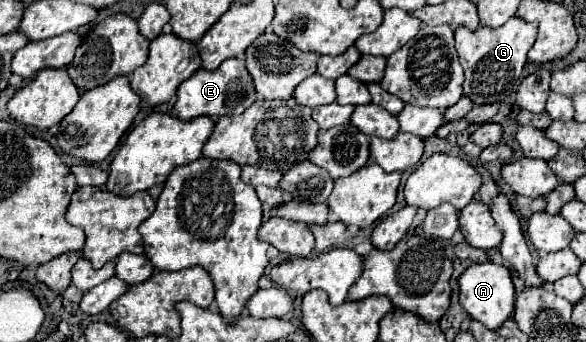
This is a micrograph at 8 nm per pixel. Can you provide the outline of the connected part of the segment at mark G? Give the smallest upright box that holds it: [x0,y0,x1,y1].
[455,16,537,104]

